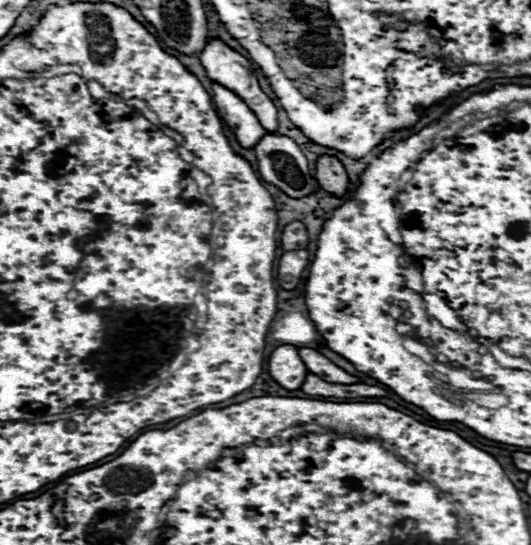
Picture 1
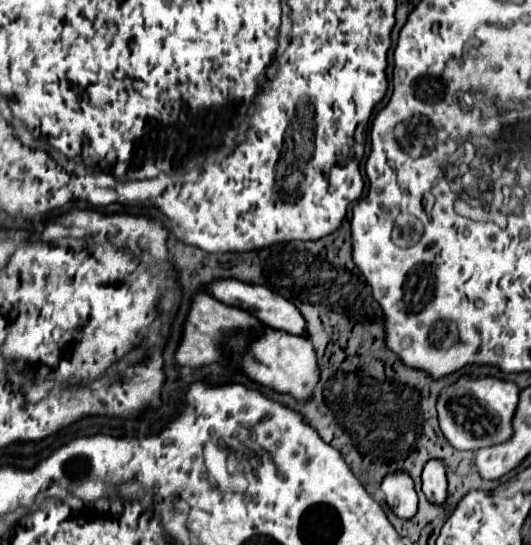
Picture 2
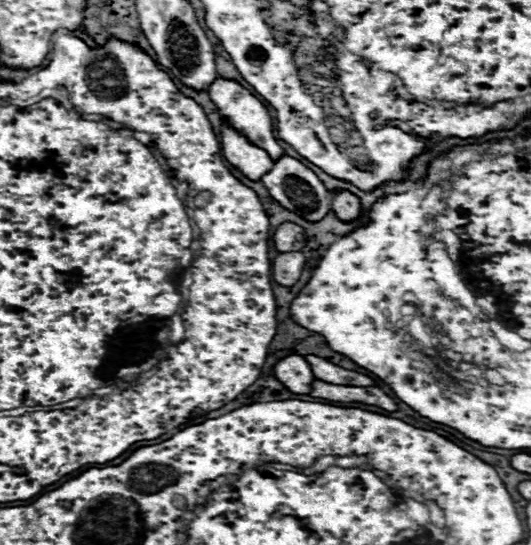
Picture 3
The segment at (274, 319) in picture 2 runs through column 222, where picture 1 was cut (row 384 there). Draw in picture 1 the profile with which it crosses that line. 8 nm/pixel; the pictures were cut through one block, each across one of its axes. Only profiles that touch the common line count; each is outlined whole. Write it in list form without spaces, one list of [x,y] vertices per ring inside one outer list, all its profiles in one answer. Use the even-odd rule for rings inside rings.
[[[278,346],[268,358],[270,376],[286,390],[298,390],[304,384],[308,368],[298,356],[296,346]]]

